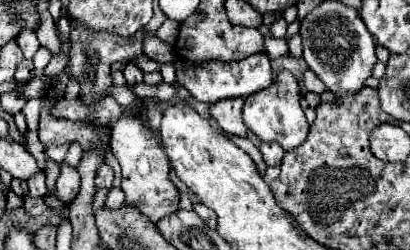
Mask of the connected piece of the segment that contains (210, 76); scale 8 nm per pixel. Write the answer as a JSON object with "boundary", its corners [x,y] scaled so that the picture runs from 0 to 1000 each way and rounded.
{"boundary":[[[649,208],[605,224],[585,248],[498,248],[498,256],[454,256],[444,240],[424,248],[434,336],[449,344],[478,400],[493,408],[532,408],[546,392],[590,392],[610,384],[639,352],[654,352],[668,328],[663,280],[659,280],[659,232]]]}

